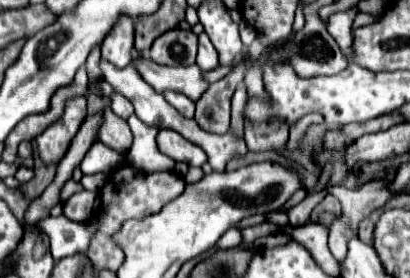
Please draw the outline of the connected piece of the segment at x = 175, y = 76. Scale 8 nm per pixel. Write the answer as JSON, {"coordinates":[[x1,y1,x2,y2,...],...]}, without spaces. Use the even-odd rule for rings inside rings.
{"coordinates":[[135,58,133,60,137,72,141,74,141,78,145,82,149,82,149,86,153,86,155,92,165,92,165,90,173,90,173,92,181,92,185,96,189,96,193,102,207,90,207,82,203,80,203,72,197,64,193,66,161,66,161,64,153,64,153,60,149,58]]}

